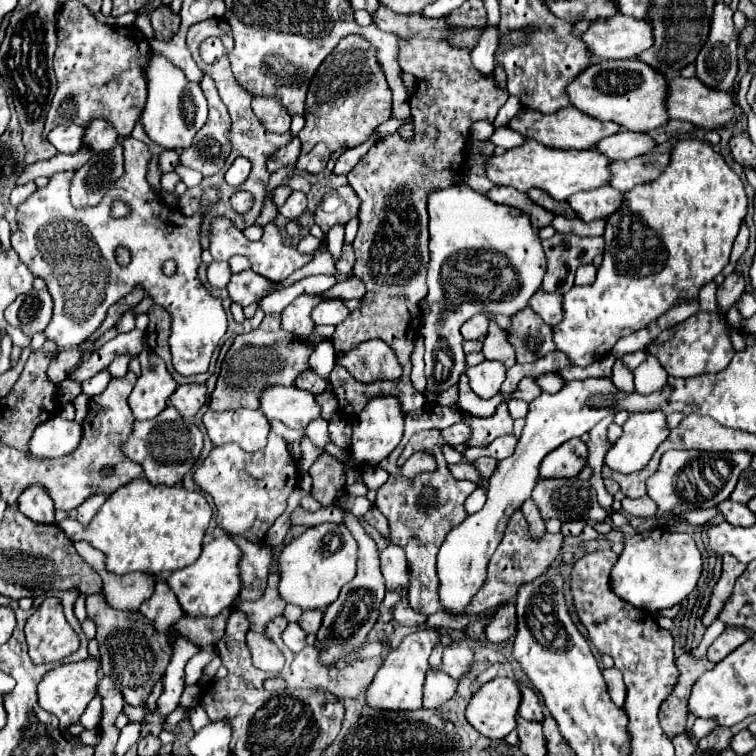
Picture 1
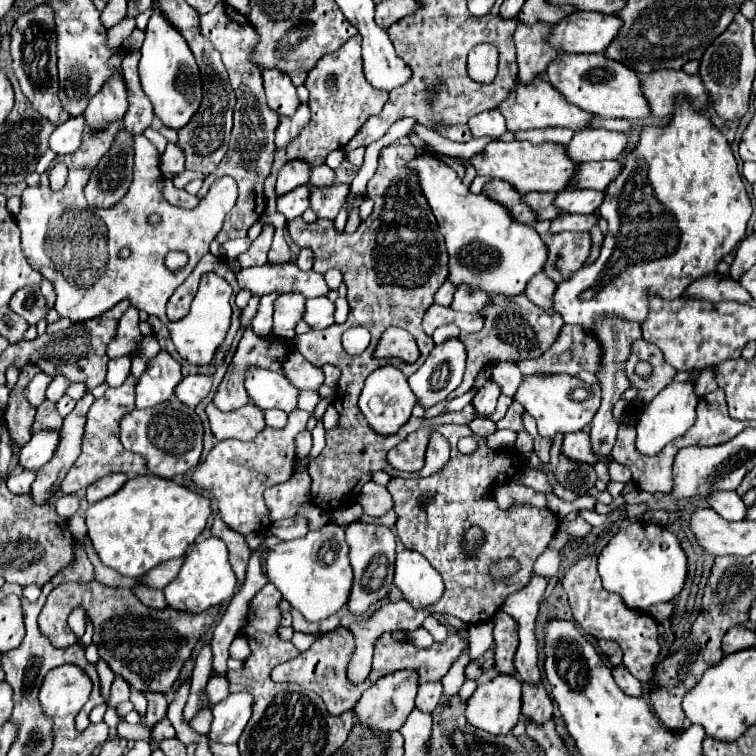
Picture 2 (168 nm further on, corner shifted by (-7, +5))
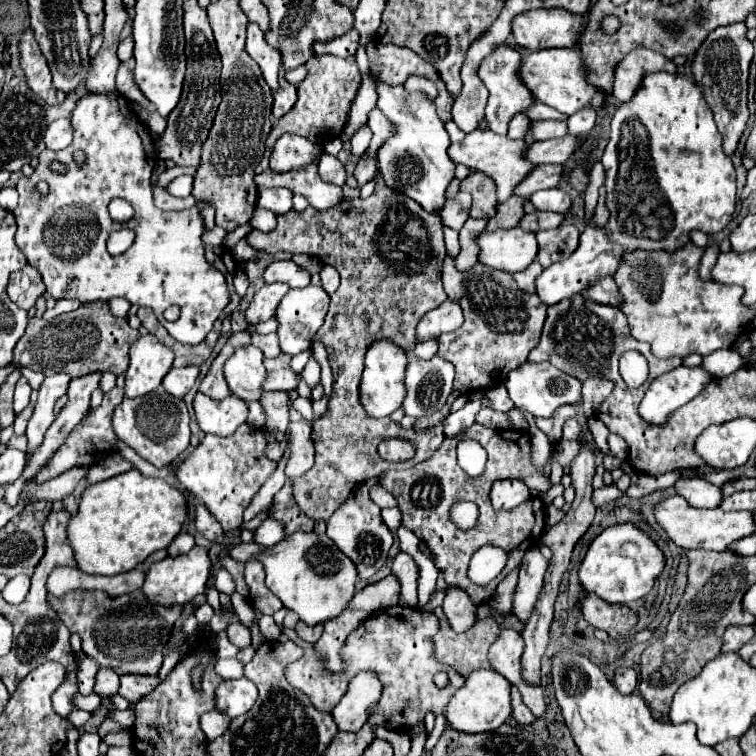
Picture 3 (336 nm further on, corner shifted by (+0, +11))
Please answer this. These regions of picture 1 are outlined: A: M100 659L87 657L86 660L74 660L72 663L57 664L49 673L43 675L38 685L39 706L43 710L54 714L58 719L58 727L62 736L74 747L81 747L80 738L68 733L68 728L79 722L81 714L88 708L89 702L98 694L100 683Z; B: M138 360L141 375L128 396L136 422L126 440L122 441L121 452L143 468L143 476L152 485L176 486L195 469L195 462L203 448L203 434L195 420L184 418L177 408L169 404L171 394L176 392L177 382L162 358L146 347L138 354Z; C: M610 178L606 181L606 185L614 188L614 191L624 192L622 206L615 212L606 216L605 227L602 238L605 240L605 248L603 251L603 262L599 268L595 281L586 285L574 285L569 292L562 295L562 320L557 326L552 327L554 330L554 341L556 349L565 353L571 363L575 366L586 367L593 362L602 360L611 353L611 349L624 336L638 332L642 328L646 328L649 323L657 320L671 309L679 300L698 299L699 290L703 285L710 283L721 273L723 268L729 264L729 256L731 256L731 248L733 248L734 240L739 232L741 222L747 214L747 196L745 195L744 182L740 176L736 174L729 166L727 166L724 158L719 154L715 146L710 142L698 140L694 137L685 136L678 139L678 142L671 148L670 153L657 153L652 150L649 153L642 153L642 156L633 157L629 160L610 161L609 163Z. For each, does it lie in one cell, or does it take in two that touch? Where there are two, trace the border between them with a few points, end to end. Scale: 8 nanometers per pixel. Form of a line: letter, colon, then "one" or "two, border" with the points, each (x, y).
A: one
B: two, border (168, 403), (156, 415), (148, 419), (136, 421)
C: two, border (670, 153), (667, 164), (654, 179), (638, 183), (628, 188), (625, 192)

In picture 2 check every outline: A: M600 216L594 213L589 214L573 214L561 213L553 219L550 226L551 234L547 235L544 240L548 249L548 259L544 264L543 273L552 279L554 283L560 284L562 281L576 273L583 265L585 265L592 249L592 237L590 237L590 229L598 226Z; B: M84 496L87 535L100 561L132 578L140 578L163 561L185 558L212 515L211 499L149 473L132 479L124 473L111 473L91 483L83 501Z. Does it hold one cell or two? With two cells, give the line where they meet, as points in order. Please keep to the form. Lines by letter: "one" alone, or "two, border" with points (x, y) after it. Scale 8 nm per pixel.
A: two, border (587, 232), (564, 230), (551, 234)
B: two, border (128, 478), (112, 494), (86, 505)

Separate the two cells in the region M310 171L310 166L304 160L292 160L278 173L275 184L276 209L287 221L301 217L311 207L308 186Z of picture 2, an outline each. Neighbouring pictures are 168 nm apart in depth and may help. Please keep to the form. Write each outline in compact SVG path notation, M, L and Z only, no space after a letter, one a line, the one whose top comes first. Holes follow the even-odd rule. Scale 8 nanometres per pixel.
M292 160L286 163L278 173L275 196L280 197L285 193L290 193L300 185L308 184L310 171L310 166L304 160Z
M308 184L300 185L300 187L296 187L290 193L285 193L285 195L276 198L277 212L284 215L287 221L301 217L302 213L311 207Z

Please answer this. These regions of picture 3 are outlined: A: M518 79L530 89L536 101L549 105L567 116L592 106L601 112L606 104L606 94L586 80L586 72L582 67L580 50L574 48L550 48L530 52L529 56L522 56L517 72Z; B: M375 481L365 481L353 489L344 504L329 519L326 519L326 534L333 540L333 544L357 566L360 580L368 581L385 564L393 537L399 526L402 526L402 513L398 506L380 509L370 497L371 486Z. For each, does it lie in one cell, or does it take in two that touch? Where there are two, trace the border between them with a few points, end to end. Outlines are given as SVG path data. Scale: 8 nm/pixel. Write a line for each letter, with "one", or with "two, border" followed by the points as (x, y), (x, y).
A: one
B: two, border (382, 510), (380, 512), (382, 521), (394, 534)

